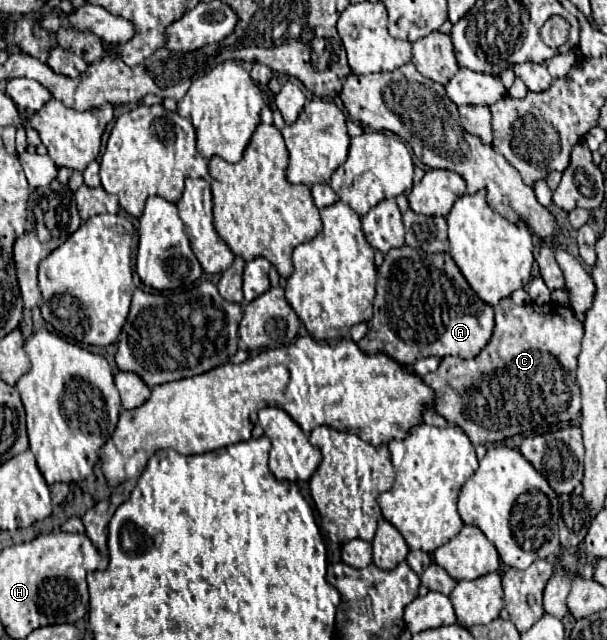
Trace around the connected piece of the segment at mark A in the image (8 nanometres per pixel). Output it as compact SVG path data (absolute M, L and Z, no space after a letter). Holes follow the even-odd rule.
M405 245L385 253L377 275L373 317L367 321L367 329L367 335L357 343L367 355L385 353L397 363L415 363L425 357L443 359L447 355L473 359L491 339L495 311L475 295L449 253L429 255L423 249ZM445 265L453 265L453 281L447 277Z

